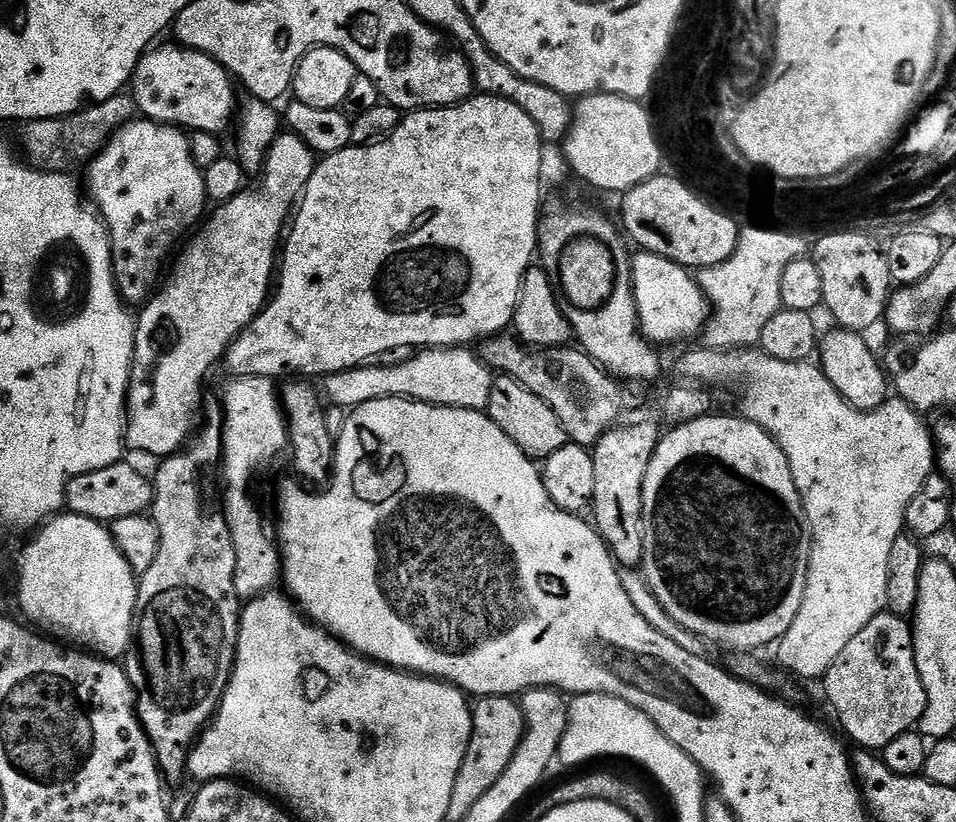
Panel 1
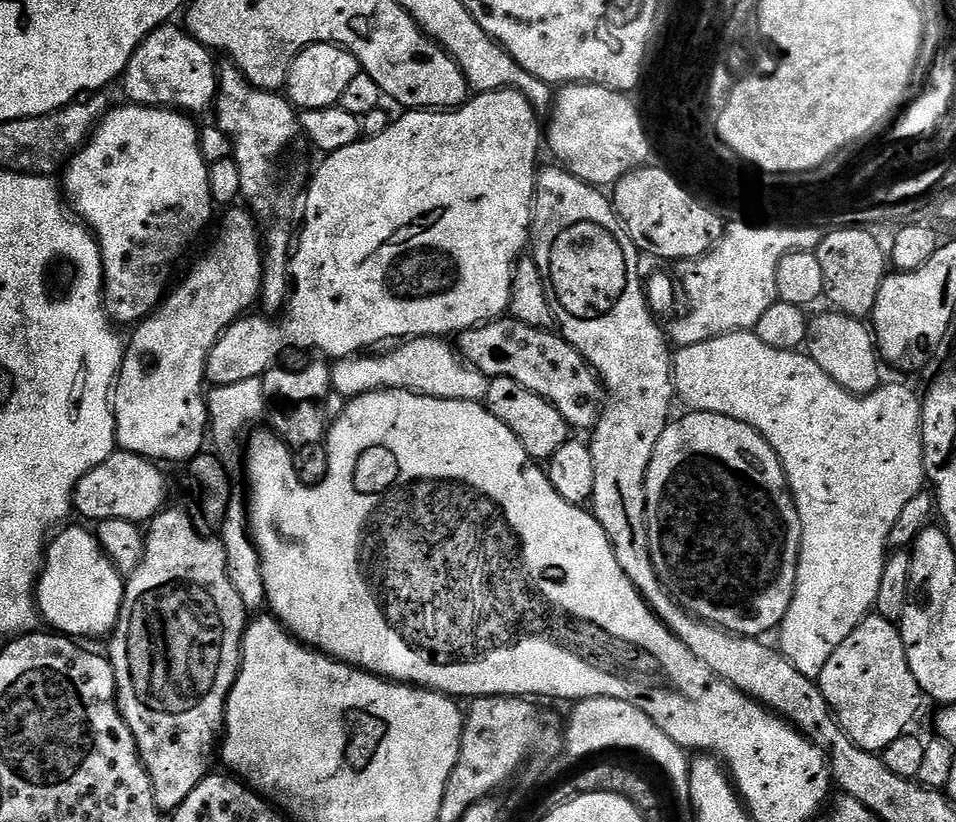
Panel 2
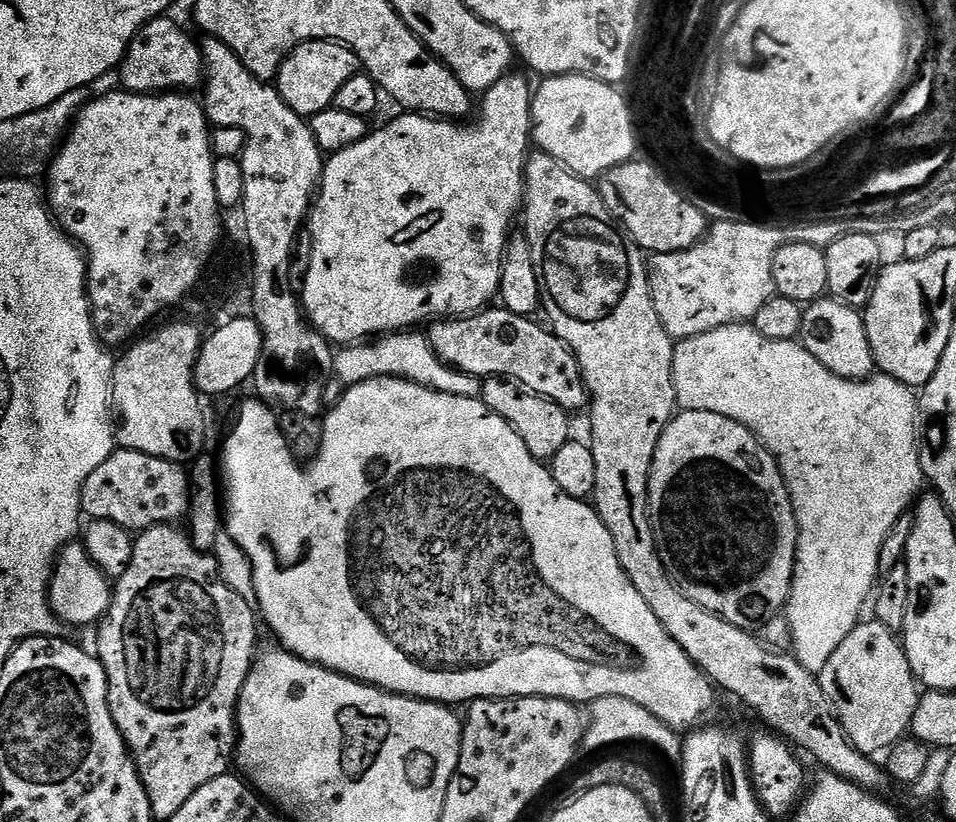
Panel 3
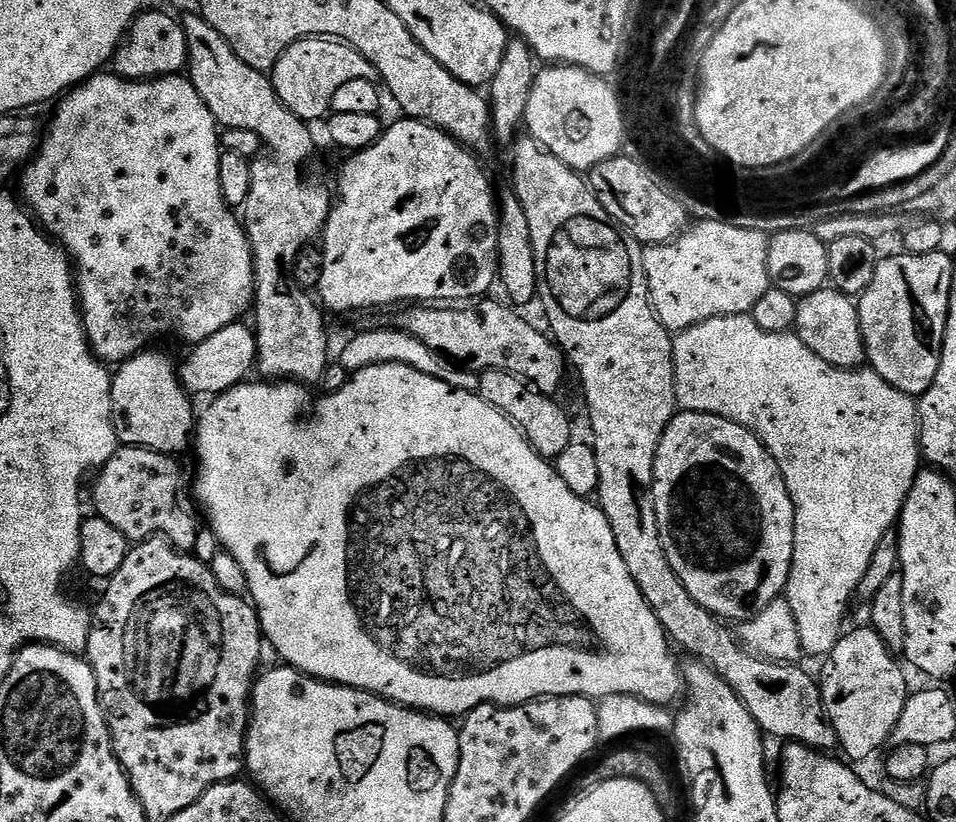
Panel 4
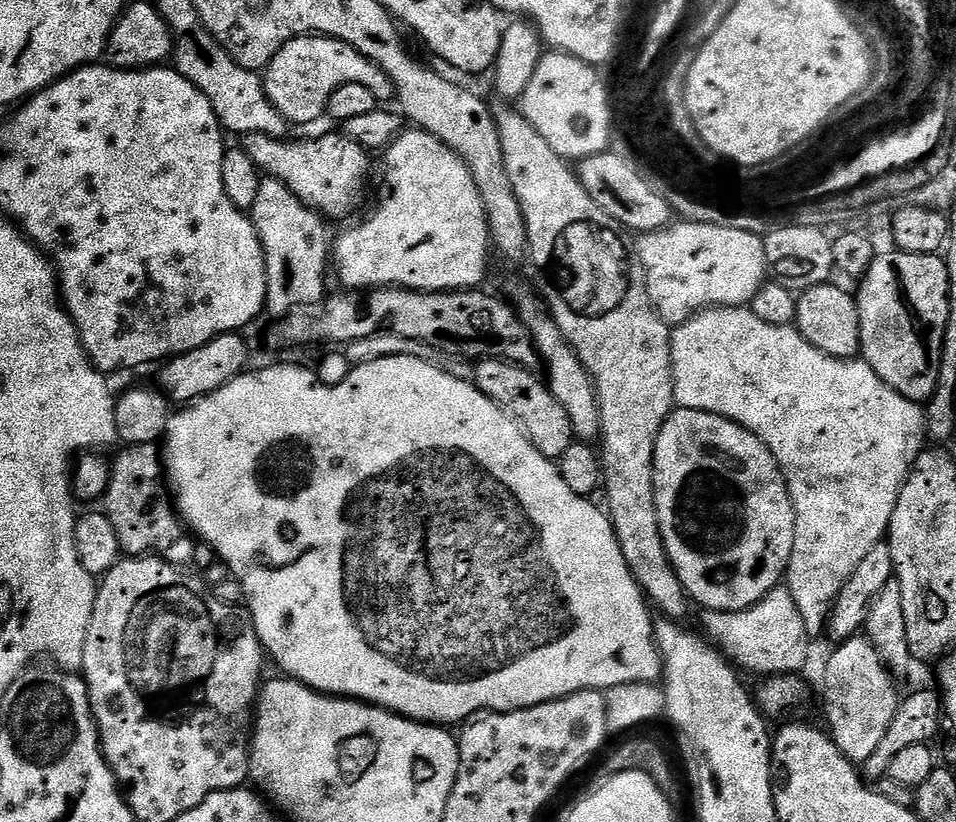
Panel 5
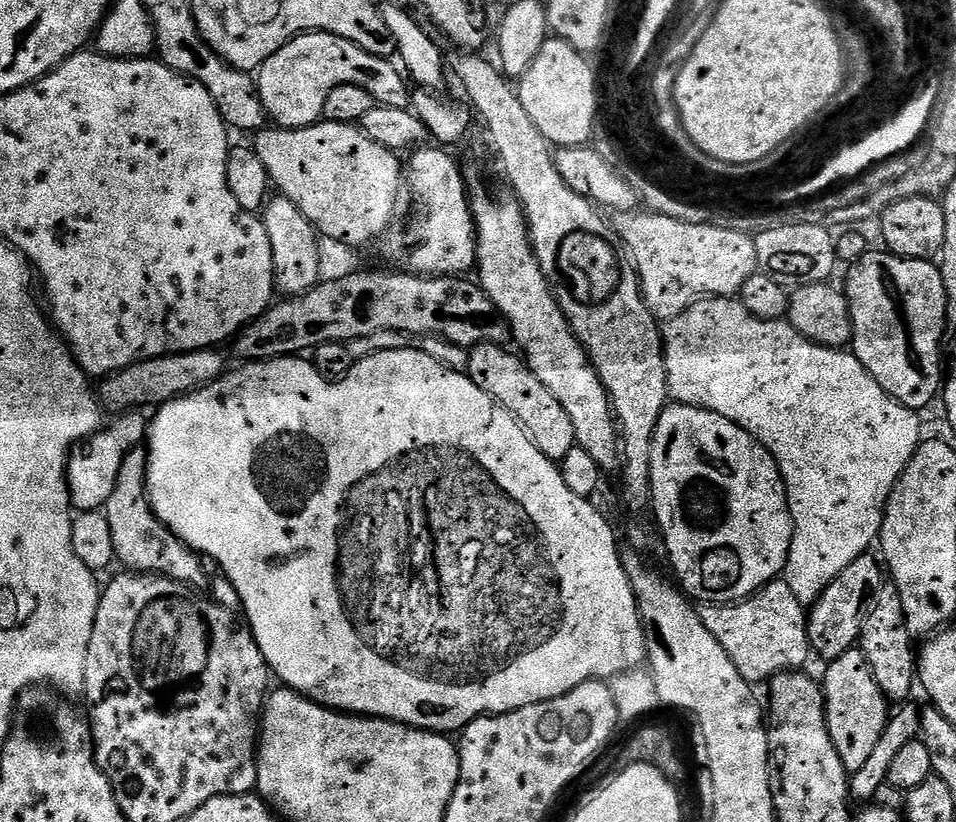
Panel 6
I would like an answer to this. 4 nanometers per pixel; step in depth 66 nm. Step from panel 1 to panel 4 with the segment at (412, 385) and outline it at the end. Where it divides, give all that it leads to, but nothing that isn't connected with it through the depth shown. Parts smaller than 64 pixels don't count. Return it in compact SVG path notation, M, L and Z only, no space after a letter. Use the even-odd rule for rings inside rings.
M396 326L380 328L377 332L364 332L361 336L346 341L344 349L338 356L338 363L350 374L379 364L405 364L414 370L422 370L422 374L432 376L435 380L441 380L450 386L460 388L464 392L476 392L480 387L480 377L477 373L463 366L457 366L453 361L441 356L440 353L430 350L430 346L418 342L418 338L401 332Z

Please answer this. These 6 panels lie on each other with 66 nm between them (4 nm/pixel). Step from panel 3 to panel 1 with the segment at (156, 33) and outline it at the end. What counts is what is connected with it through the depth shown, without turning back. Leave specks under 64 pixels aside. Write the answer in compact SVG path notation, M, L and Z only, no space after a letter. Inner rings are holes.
M171 43L149 48L138 62L130 85L136 112L141 117L156 120L159 124L171 124L189 133L224 134L228 123L231 120L233 123L238 108L232 77L214 58L179 43Z

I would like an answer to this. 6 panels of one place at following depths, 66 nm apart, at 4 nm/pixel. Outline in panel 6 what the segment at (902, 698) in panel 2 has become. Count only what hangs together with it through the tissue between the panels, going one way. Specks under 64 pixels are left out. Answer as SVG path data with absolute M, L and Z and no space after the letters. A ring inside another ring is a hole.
M859 647L850 649L831 661L827 667L824 680L822 679L823 713L828 723L828 733L834 742L834 750L838 750L842 766L851 774L862 770L874 751L882 730L886 730L890 701L882 694L878 682L874 682L874 674Z

